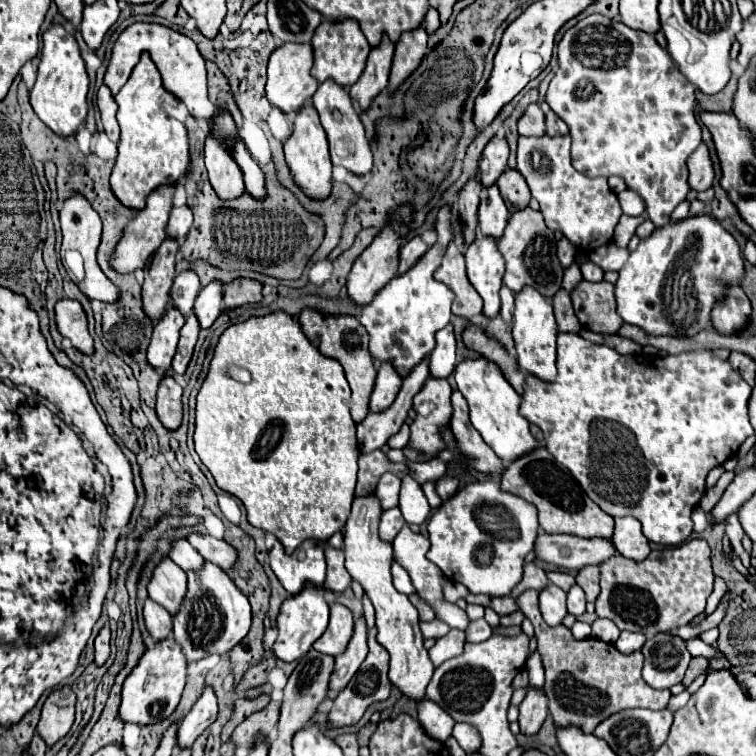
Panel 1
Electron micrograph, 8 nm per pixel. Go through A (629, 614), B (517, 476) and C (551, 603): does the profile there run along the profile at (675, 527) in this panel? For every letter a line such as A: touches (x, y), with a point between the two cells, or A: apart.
A: touches (677, 544)
B: touches (577, 481)
C: apart

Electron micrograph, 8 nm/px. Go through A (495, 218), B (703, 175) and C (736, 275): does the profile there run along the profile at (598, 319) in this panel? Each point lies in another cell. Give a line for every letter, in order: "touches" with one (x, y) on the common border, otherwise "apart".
A: apart
B: apart
C: touches (615, 305)

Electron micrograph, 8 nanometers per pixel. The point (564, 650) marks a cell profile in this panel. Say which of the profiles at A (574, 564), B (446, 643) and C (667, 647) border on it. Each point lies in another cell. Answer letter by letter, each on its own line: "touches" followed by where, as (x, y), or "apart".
A: apart
B: apart
C: touches (644, 678)

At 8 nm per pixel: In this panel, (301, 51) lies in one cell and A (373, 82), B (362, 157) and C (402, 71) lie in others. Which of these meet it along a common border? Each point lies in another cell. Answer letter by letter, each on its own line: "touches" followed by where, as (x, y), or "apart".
A: apart
B: touches (314, 92)
C: apart

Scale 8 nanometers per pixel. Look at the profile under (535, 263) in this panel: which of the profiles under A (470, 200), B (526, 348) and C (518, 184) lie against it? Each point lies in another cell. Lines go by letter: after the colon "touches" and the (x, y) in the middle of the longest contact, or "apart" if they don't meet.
A: apart
B: touches (535, 289)
C: touches (521, 208)

